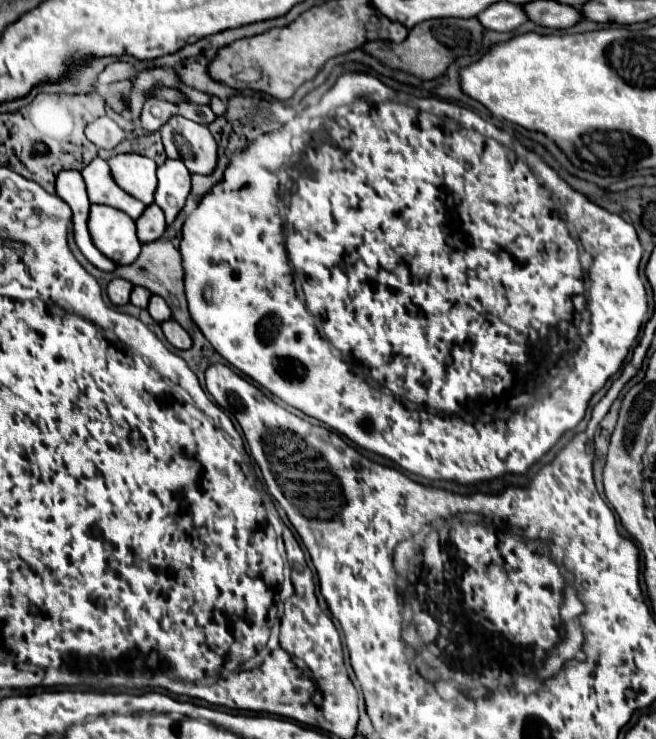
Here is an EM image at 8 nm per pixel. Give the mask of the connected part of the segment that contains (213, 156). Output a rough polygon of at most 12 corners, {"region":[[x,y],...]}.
{"region":[[173,116],[161,126],[167,158],[213,174],[217,142],[207,126]]}

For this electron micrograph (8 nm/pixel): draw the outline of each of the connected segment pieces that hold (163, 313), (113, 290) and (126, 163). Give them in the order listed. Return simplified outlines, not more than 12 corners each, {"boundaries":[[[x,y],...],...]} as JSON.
{"boundaries":[[[151,296],[147,310],[159,324],[171,318],[161,296]],[[115,278],[107,286],[107,296],[115,306],[129,302],[131,286]],[[139,154],[107,160],[113,180],[153,204],[157,164]]]}

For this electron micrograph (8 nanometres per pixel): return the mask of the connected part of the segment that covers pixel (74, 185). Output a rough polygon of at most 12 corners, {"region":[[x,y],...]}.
{"region":[[77,170],[57,176],[57,196],[73,210],[73,234],[81,254],[99,270],[115,264],[93,244],[87,230],[89,198]]}

